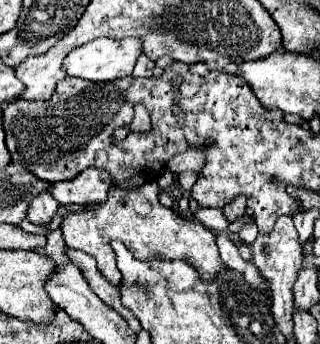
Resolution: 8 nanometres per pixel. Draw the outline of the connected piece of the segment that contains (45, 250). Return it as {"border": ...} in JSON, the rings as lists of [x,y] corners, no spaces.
{"border":[[[54,229],[46,235],[46,245],[38,247],[36,253],[42,253],[42,255],[50,257],[56,263],[56,267],[64,267],[64,265],[70,263],[68,257],[64,257],[64,249],[66,247],[64,247],[64,239],[62,239],[62,231]]]}

